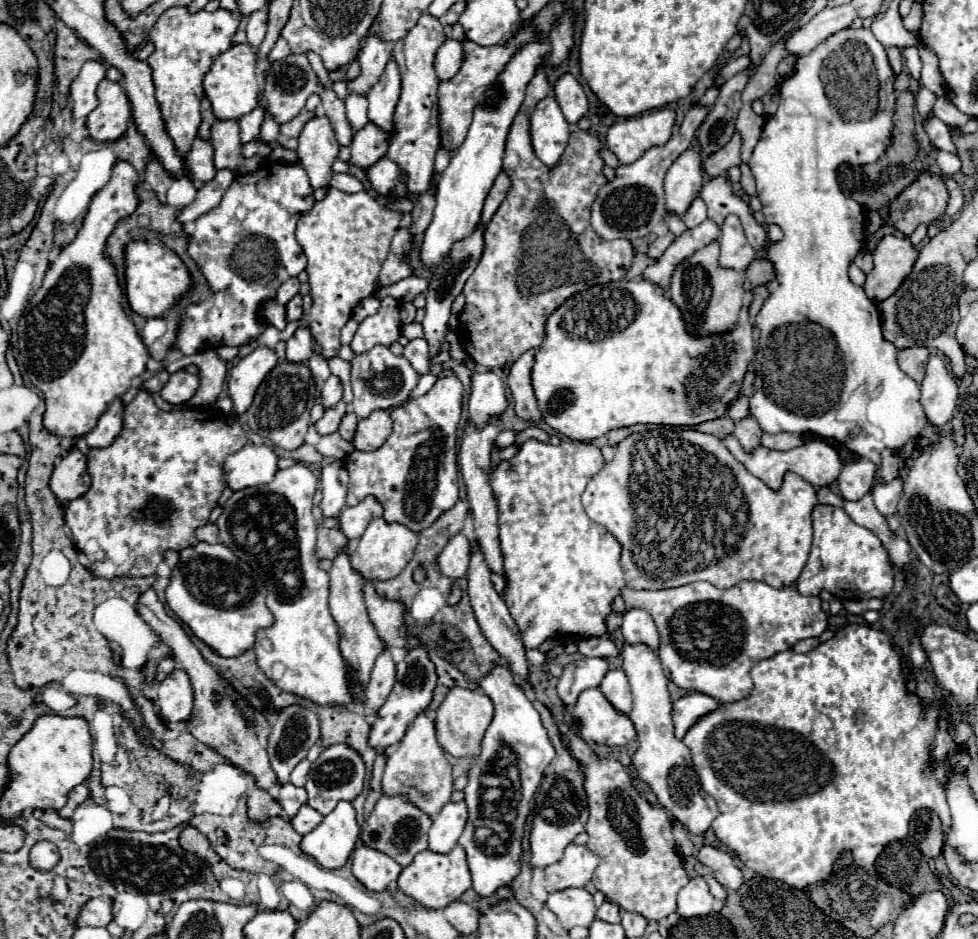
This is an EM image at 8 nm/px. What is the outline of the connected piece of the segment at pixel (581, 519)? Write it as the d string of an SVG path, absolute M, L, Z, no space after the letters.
M529 439L521 445L519 453L509 459L509 461L501 461L497 465L497 469L491 475L491 487L495 491L495 497L499 499L499 539L501 539L501 551L505 557L505 573L507 573L507 587L503 591L503 599L519 627L519 633L523 637L523 645L527 649L535 649L539 647L545 639L557 637L557 635L579 635L579 637L601 637L607 633L607 615L613 611L613 599L621 593L621 589L625 587L625 579L623 579L623 569L621 569L621 545L619 541L599 523L593 523L581 503L581 495L587 487L587 483L591 481L593 475L597 475L605 465L605 459L601 455L601 449L593 443L587 441L563 441L561 445L551 445L551 443L541 443L537 439Z

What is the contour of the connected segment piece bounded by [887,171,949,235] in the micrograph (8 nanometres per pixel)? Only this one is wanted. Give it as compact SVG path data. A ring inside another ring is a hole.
M923 171L919 175L919 181L911 183L891 203L891 215L887 223L895 225L903 235L911 235L919 223L941 219L947 201L949 193L943 179Z

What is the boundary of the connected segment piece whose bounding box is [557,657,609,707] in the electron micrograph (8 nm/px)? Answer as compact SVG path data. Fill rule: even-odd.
M579 659L575 663L569 663L559 679L557 695L567 707L573 707L577 703L577 697L581 691L589 687L599 687L605 673L609 671L607 659Z

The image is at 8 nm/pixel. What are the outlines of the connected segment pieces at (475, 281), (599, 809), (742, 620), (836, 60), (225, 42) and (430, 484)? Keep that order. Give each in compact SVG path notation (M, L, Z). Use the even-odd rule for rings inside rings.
M539 71L527 87L525 101L507 135L503 171L511 177L513 189L503 205L497 209L493 219L487 223L487 249L483 251L475 273L463 287L465 307L459 315L459 343L475 363L487 369L501 369L505 365L511 365L523 351L539 347L545 339L545 323L551 313L555 313L569 297L579 291L623 279L633 261L633 247L627 239L607 241L599 237L591 227L591 207L597 199L599 189L607 183L603 175L605 161L601 157L603 143L595 135L575 129L557 165L547 167L535 155L531 145L531 115L537 103L549 93L551 87L547 83L545 71Z
M557 719L559 731L563 741L571 747L573 757L581 763L581 767L587 769L587 795L589 795L589 821L585 825L585 831L589 835L587 847L599 857L599 867L593 873L593 883L599 891L605 893L605 897L613 903L617 903L621 909L627 911L637 911L641 915L645 915L649 921L659 921L665 919L667 915L671 915L677 909L677 893L681 887L687 885L687 881L691 879L687 875L687 871L683 869L683 861L681 855L677 851L673 833L671 833L671 817L667 815L665 809L655 807L651 803L647 803L631 785L629 775L625 773L623 765L615 759L599 759L591 745L587 741L583 741L579 735L575 735L575 731L571 729L571 725L565 719Z
M699 581L699 583L689 583L683 587L659 589L659 591L625 587L621 597L627 605L627 611L635 607L635 609L645 609L653 615L661 633L659 659L663 667L669 669L673 683L683 689L701 691L723 705L741 701L751 695L753 681L749 677L749 669L757 661L787 651L803 639L819 637L829 623L829 615L821 609L821 599L817 595L805 597L793 585L783 589L773 589L761 581L741 581L731 589L717 589L707 581Z
M853 27L837 31L835 35L825 39L811 55L799 57L797 63L795 63L793 75L783 79L783 83L779 85L779 95L781 95L779 107L769 117L769 121L765 123L761 139L759 139L753 155L751 155L751 161L749 161L749 167L751 167L751 171L755 175L755 181L757 181L757 197L763 203L761 211L765 215L765 221L767 223L777 223L783 229L783 235L785 235L779 243L767 247L767 259L775 265L777 277L775 277L775 281L767 283L771 295L763 303L759 315L755 317L755 325L759 327L759 349L757 349L757 355L755 355L755 361L753 361L757 391L749 399L751 415L759 421L761 429L765 433L781 433L781 431L785 431L785 433L801 435L801 433L809 433L811 431L811 433L815 433L819 437L835 439L835 441L843 443L847 449L859 453L861 457L871 459L877 465L881 461L879 459L881 449L885 449L885 447L889 447L889 449L903 447L909 439L917 437L923 431L923 427L927 423L927 417L925 417L925 411L921 407L919 385L907 373L901 371L899 361L897 361L897 347L893 343L889 343L883 337L883 333L881 333L881 311L879 311L877 303L871 301L865 295L863 287L853 285L849 275L847 275L849 273L849 265L853 263L853 259L859 255L859 251L865 245L865 209L857 201L853 201L851 197L843 195L843 191L839 189L839 183L837 183L837 167L843 165L843 163L859 163L859 165L875 163L887 151L887 147L891 145L893 129L895 129L893 115L895 115L895 107L897 107L897 93L895 93L895 87L893 87L893 81L895 81L895 73L893 73L893 69L889 65L887 51L875 39L875 35L873 35L873 39L869 39L867 31L853 29Z
M173 7L167 9L149 31L149 39L155 43L155 53L147 59L153 69L155 99L161 107L169 135L183 155L191 151L199 131L201 99L205 97L203 77L209 73L213 61L231 47L237 25L239 17L225 9L213 13L199 9L197 13L189 13L187 7Z
M441 377L425 395L407 401L399 409L391 411L393 433L389 441L375 451L355 450L345 459L349 471L347 503L357 505L367 495L379 497L383 503L383 517L387 521L399 521L417 533L427 529L443 511L451 509L459 499L459 471L457 471L457 425L463 411L463 385L457 377Z

